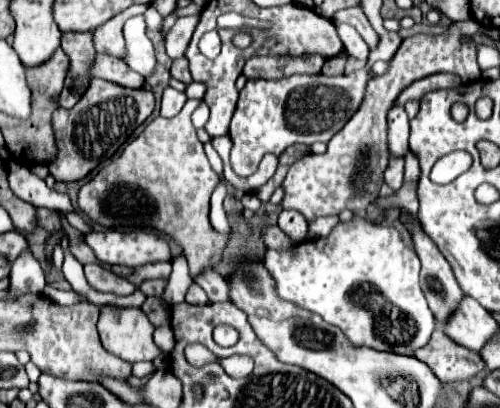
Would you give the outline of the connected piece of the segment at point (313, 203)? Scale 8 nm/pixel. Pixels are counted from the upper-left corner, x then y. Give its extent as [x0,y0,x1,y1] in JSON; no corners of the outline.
[284,19,480,221]

